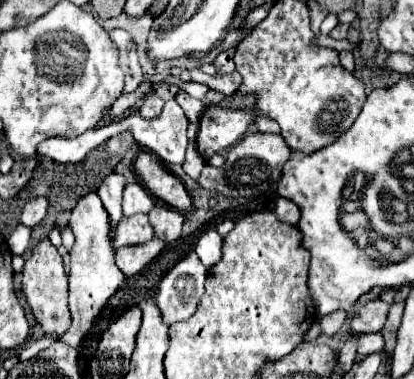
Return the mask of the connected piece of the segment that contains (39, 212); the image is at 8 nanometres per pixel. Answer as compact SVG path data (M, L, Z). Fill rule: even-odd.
M35 197L35 199L31 199L31 201L25 203L19 221L25 227L35 227L35 225L39 225L43 221L45 213L47 213L47 199Z

